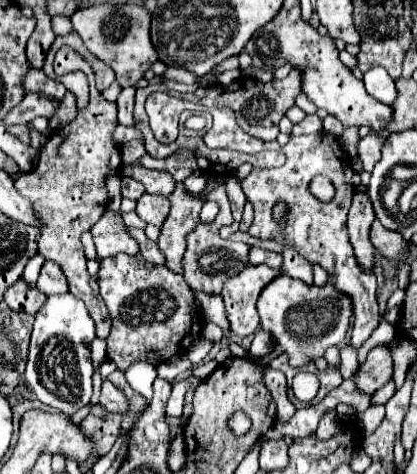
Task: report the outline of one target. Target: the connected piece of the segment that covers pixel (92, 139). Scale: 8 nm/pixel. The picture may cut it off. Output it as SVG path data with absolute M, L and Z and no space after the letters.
M62 46L54 59L54 71L58 76L72 70L82 70L90 80L90 104L78 112L78 116L58 132L52 132L46 146L40 152L40 160L32 172L16 180L16 190L28 198L34 206L34 214L42 218L42 230L38 238L38 252L46 260L54 260L64 270L70 294L84 300L90 316L96 322L98 338L106 338L110 332L110 314L102 296L98 294L98 282L86 270L86 256L82 250L80 236L98 222L108 206L106 178L110 174L122 174L122 150L114 140L118 126L118 106L108 102L96 90L96 78L90 64L70 46Z

